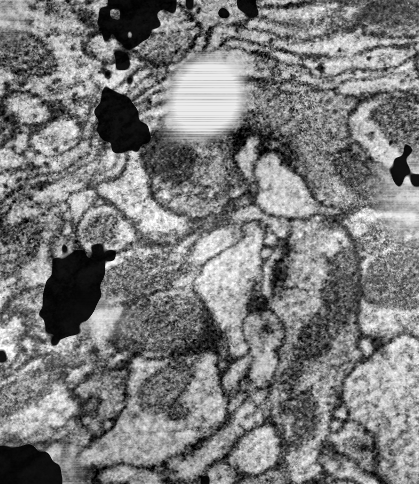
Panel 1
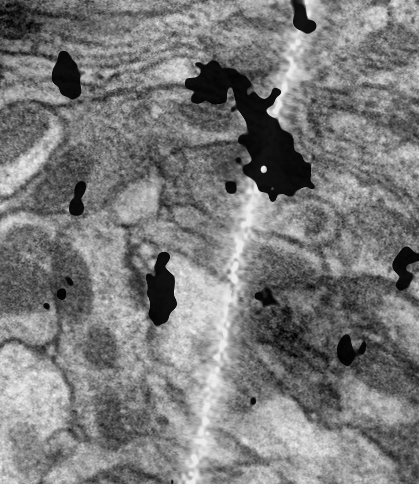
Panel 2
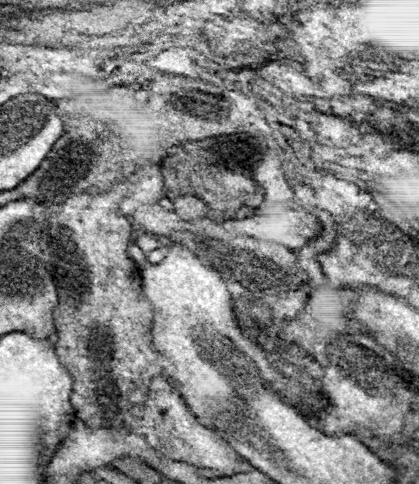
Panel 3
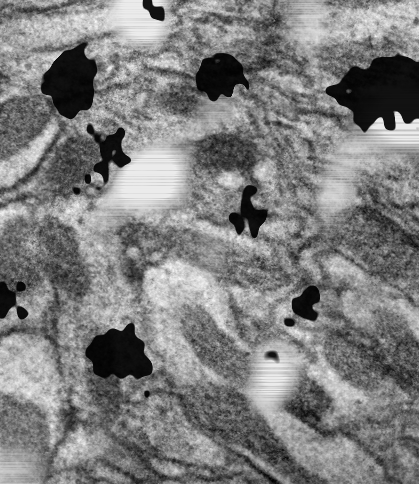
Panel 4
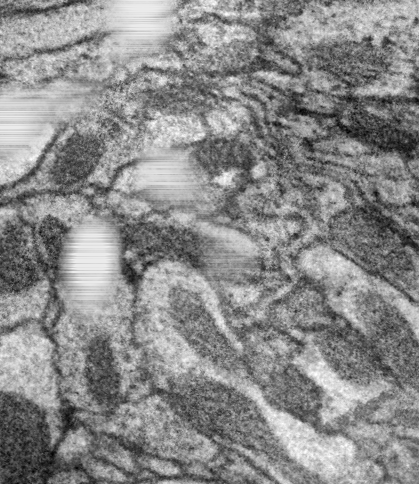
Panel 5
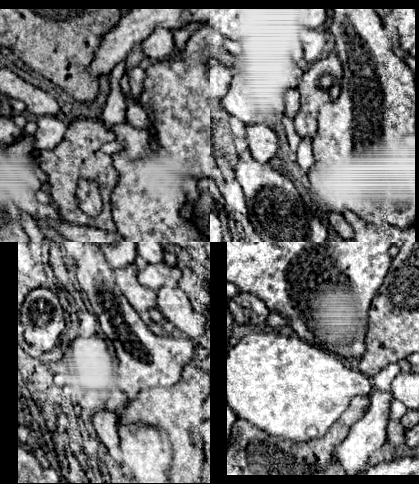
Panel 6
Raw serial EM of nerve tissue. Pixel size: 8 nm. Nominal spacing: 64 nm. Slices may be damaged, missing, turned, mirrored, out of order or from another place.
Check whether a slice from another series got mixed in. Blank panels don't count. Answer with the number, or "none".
6

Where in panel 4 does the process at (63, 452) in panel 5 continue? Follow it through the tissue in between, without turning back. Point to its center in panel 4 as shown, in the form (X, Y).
(85, 442)

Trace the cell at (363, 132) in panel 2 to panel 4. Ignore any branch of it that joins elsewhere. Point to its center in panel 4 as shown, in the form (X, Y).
(316, 128)

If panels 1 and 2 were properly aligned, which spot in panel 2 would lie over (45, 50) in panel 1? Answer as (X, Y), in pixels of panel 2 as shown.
(375, 42)

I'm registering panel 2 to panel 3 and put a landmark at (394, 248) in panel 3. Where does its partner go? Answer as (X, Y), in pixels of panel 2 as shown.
(396, 240)

